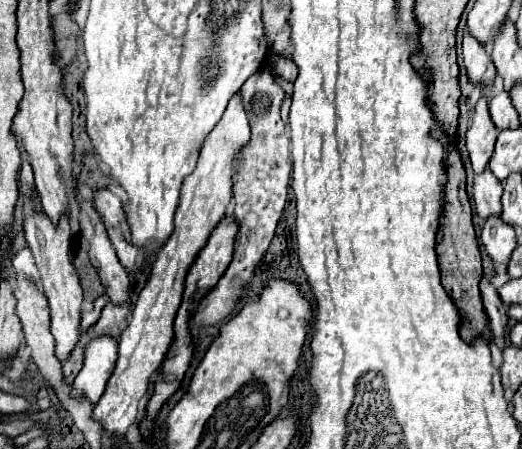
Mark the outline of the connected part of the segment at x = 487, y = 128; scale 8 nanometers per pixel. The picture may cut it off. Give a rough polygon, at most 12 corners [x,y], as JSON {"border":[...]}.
{"border":[[487,99],[475,107],[467,131],[473,171],[483,173],[499,131],[493,129]]}

